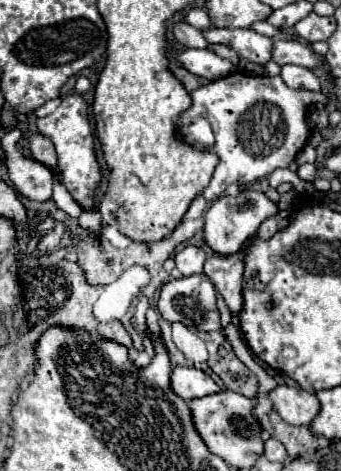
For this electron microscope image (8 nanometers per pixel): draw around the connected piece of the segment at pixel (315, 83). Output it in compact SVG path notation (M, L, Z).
M284 65L280 77L292 89L310 89L310 91L320 89L320 81L318 81L316 73L312 69L300 67L300 65Z

